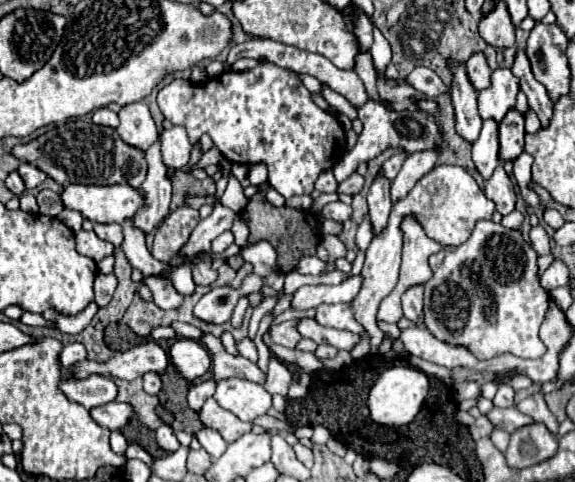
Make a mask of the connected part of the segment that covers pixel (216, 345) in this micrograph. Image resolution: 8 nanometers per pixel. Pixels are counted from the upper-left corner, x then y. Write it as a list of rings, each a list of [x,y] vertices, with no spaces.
[[[209,333],[203,335],[201,343],[209,349],[211,353],[211,359],[213,359],[213,373],[215,373],[215,381],[221,381],[221,379],[229,379],[229,377],[241,377],[241,379],[249,379],[253,383],[259,383],[263,385],[267,375],[251,361],[247,361],[245,357],[237,355],[229,355],[221,341]]]

